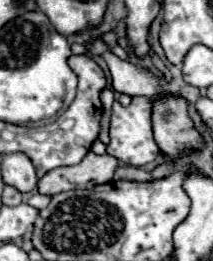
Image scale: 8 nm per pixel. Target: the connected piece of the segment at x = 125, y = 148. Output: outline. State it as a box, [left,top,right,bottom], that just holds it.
[107,97,159,167]

